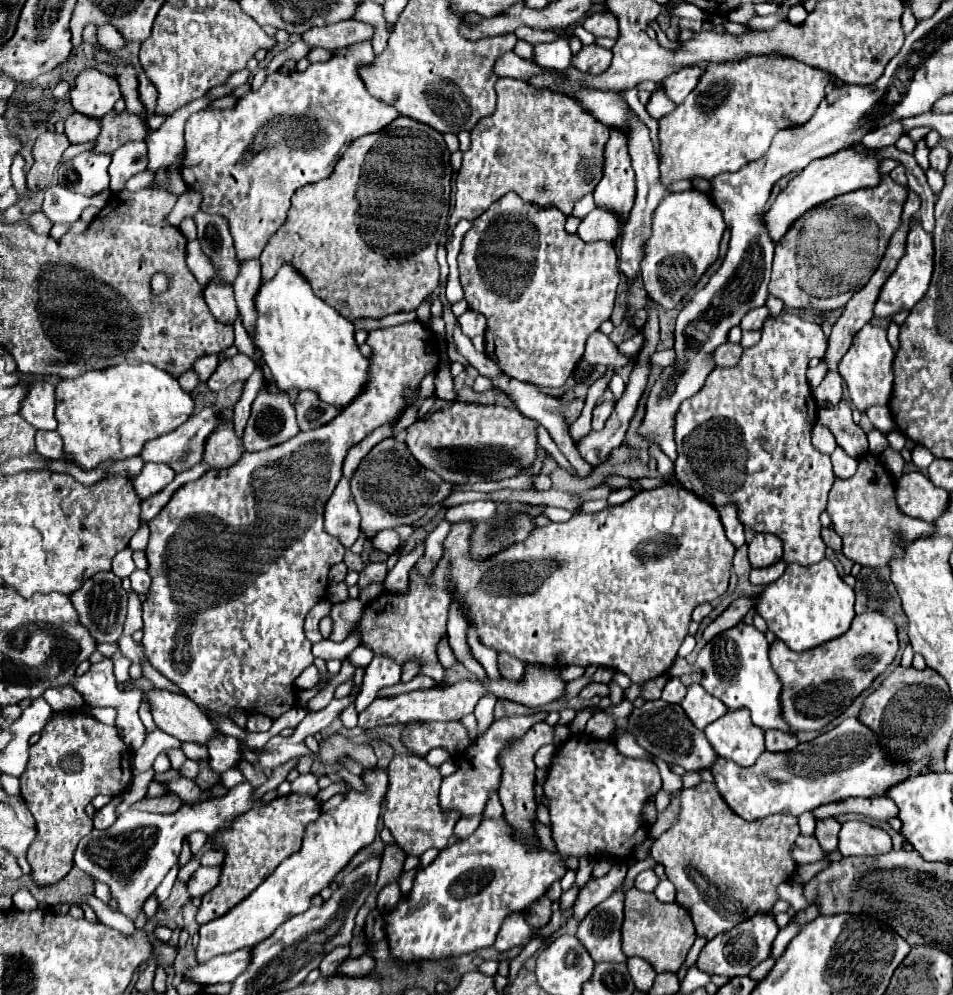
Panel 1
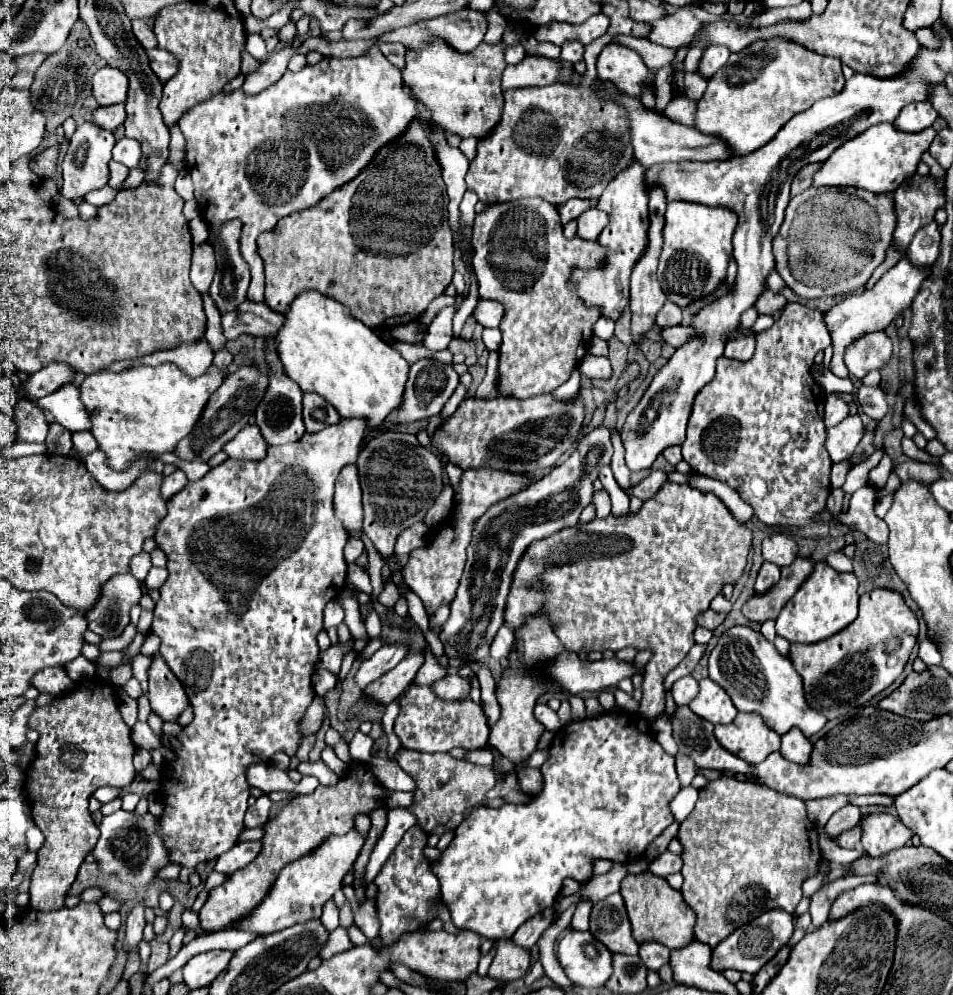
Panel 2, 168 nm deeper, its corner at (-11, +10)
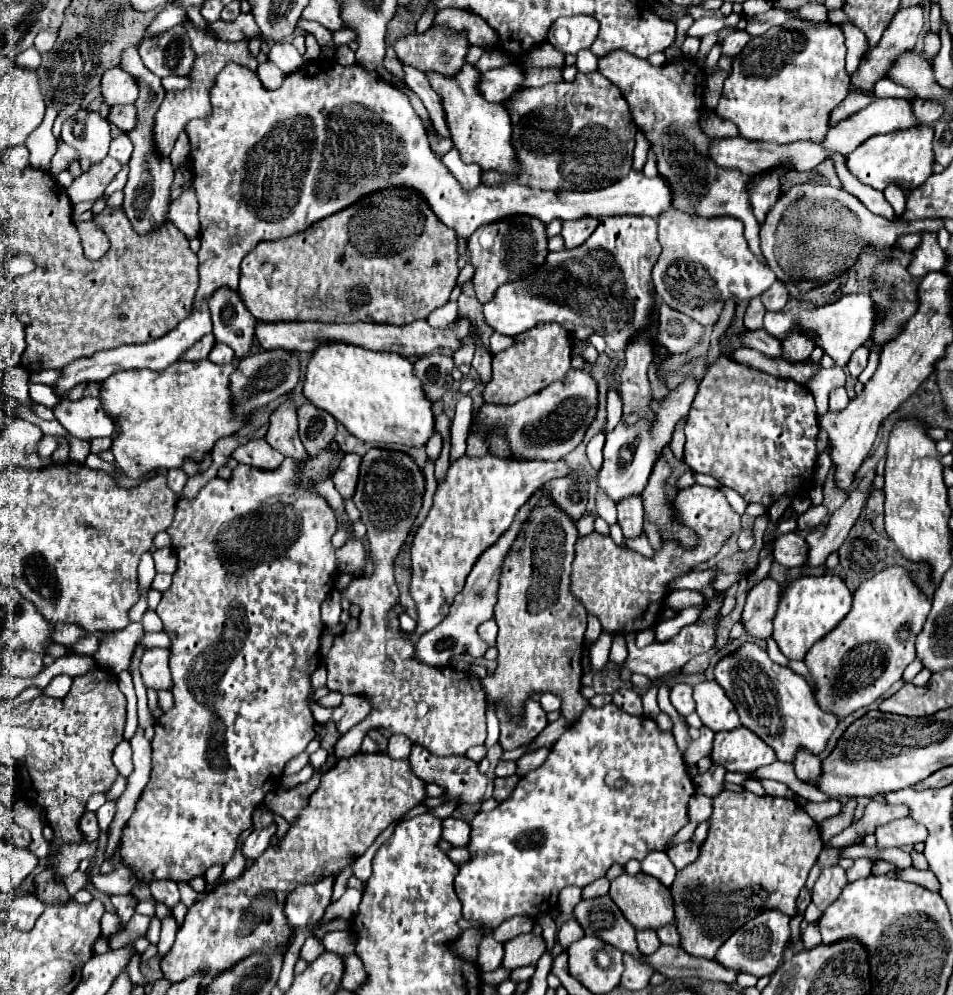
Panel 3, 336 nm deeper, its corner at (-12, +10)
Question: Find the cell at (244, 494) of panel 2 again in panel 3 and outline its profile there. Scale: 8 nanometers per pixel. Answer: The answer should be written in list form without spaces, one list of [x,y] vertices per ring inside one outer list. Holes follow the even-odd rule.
[[[325,448],[317,458],[309,458],[301,470],[295,470],[295,462],[291,458],[285,458],[283,466],[275,472],[263,472],[255,470],[251,466],[239,464],[233,470],[231,480],[213,478],[203,486],[195,500],[179,500],[173,524],[169,526],[171,536],[171,548],[179,558],[177,572],[173,574],[173,584],[167,592],[163,592],[163,598],[157,606],[157,616],[163,622],[163,630],[171,638],[171,674],[173,674],[173,708],[163,712],[155,720],[155,736],[151,740],[151,780],[147,782],[143,794],[137,800],[135,812],[129,818],[129,822],[123,828],[121,836],[121,848],[119,856],[121,862],[137,872],[137,880],[143,884],[151,884],[155,880],[173,880],[173,882],[189,882],[195,876],[203,876],[205,870],[213,864],[227,864],[233,856],[237,838],[241,832],[251,828],[251,816],[253,810],[263,804],[263,798],[267,792],[273,792],[279,788],[279,778],[283,774],[285,764],[303,752],[307,744],[315,738],[313,732],[313,714],[307,704],[309,694],[309,678],[313,670],[319,666],[321,654],[319,654],[319,638],[323,634],[323,622],[321,622],[321,602],[327,598],[327,594],[333,588],[333,578],[337,576],[337,562],[335,562],[335,548],[331,544],[331,536],[337,532],[335,516],[329,504],[317,496],[311,494],[311,482],[323,480],[329,476],[329,466],[337,458],[337,450]]]

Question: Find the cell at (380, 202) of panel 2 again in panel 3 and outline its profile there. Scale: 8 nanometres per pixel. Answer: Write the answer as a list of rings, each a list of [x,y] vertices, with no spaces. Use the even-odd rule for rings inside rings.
[[[383,190],[377,194],[367,196],[365,200],[349,206],[349,210],[341,210],[339,214],[333,214],[329,218],[325,218],[323,222],[317,222],[315,226],[311,226],[309,230],[289,236],[289,238],[281,238],[281,240],[273,240],[273,242],[261,242],[243,262],[241,262],[241,278],[239,278],[239,296],[245,302],[247,310],[253,314],[255,320],[259,322],[291,322],[291,320],[317,320],[317,322],[373,322],[373,324],[393,324],[393,326],[405,326],[409,322],[415,320],[425,320],[435,308],[443,306],[449,302],[449,294],[453,290],[453,286],[457,284],[457,276],[459,276],[459,268],[457,268],[457,234],[447,228],[441,220],[437,220],[437,216],[433,216],[433,212],[429,210],[429,206],[417,198],[411,192],[405,190]]]

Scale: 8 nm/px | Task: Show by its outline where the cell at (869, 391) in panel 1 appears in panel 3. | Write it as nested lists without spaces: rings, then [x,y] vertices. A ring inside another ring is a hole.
[[[863,346],[853,352],[853,356],[851,356],[849,364],[847,364],[847,370],[849,370],[849,374],[853,378],[857,378],[861,374],[861,370],[867,366],[867,356],[869,356],[869,350],[863,348]]]

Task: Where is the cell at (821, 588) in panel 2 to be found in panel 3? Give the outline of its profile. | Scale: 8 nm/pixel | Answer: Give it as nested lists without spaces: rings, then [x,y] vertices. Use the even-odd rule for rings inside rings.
[[[831,572],[823,576],[797,578],[781,592],[781,604],[773,620],[773,640],[789,660],[803,660],[809,648],[825,634],[829,634],[847,616],[847,612],[851,610],[851,602],[853,596],[849,588],[839,576]]]

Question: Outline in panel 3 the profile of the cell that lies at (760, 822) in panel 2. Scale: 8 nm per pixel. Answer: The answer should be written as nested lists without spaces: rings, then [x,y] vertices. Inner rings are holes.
[[[723,790],[717,798],[713,798],[713,814],[709,822],[711,828],[707,840],[701,846],[701,856],[693,864],[679,870],[675,882],[669,888],[675,906],[677,930],[681,934],[679,946],[687,954],[703,958],[713,958],[719,946],[733,934],[733,930],[741,928],[747,920],[765,910],[779,908],[783,914],[795,916],[799,890],[803,888],[811,866],[823,850],[819,826],[801,806],[785,798],[759,798],[751,792]]]

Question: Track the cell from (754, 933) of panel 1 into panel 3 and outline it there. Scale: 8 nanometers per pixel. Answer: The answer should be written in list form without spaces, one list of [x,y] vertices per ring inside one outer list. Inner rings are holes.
[[[765,910],[763,914],[749,920],[745,926],[741,926],[741,930],[735,930],[731,934],[731,938],[717,950],[715,960],[719,964],[723,964],[725,968],[731,968],[737,972],[747,972],[757,978],[771,976],[783,958],[789,938],[791,938],[789,918],[779,910]]]

